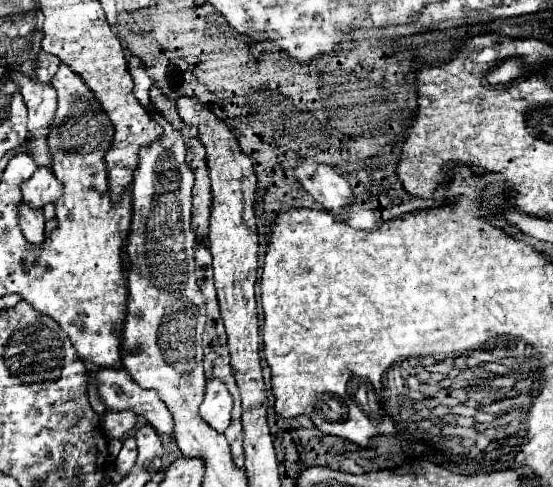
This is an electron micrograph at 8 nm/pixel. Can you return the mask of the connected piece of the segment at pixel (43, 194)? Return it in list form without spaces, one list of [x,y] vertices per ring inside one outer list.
[[[36,169],[36,173],[22,185],[22,201],[28,201],[34,209],[42,209],[48,203],[56,203],[62,195],[62,185],[48,169]]]

